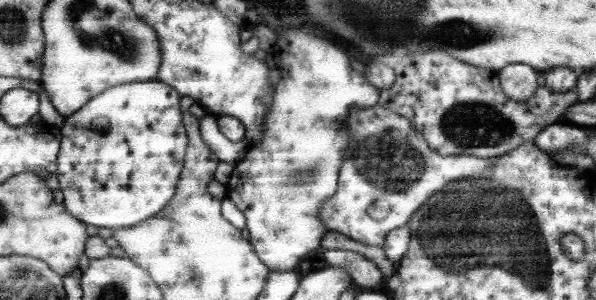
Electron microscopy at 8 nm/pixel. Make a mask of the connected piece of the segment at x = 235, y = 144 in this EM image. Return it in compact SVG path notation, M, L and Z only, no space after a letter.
M212 114L200 118L200 131L205 144L208 144L221 162L235 166L245 158L249 150L251 142L247 138L240 141L229 140L220 131L218 117Z

